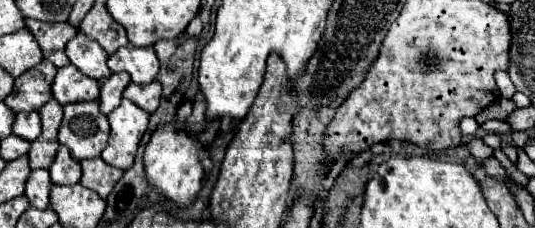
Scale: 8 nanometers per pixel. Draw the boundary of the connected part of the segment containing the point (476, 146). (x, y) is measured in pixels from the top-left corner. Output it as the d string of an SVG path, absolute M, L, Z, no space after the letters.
M474 139L474 141L470 141L468 147L470 147L472 155L476 157L476 163L478 163L478 165L482 165L486 159L494 157L494 149L490 149L488 145L484 145L482 139Z

